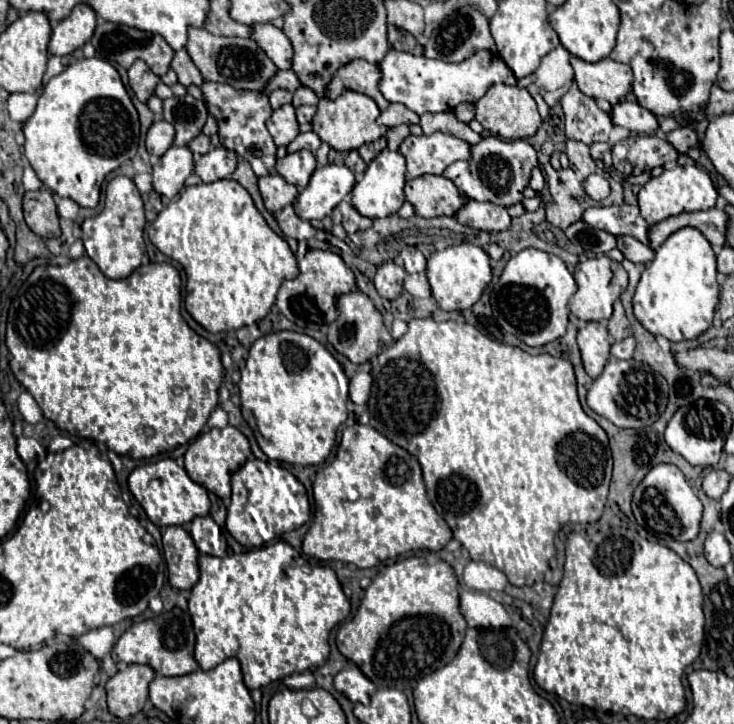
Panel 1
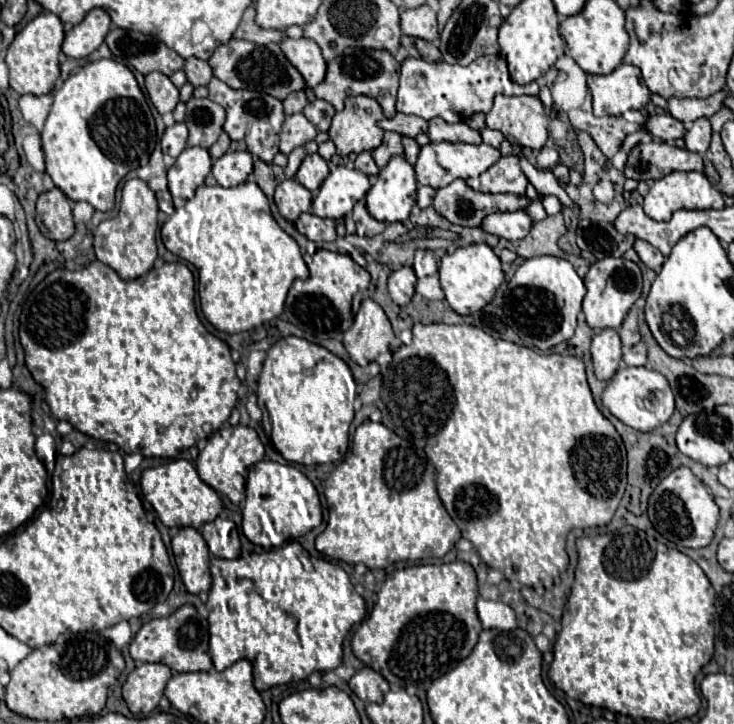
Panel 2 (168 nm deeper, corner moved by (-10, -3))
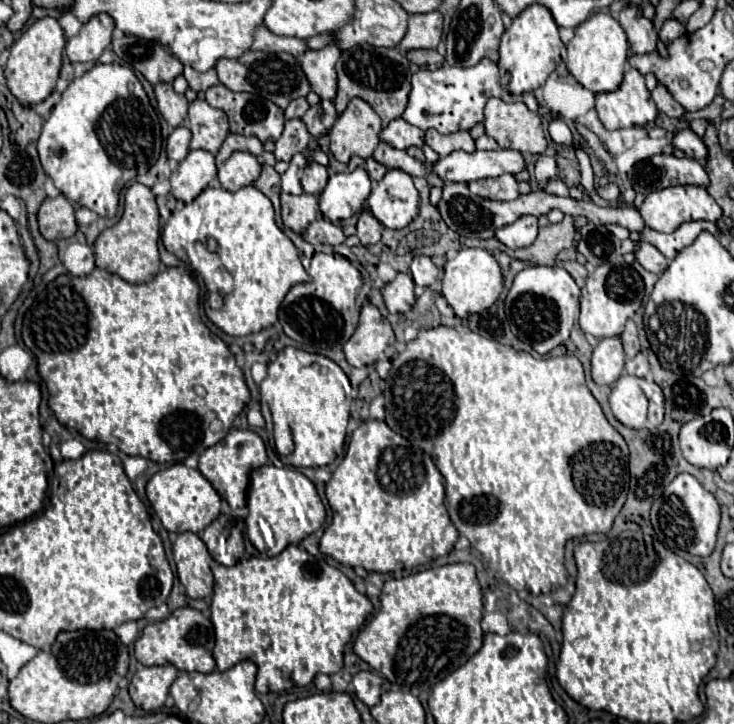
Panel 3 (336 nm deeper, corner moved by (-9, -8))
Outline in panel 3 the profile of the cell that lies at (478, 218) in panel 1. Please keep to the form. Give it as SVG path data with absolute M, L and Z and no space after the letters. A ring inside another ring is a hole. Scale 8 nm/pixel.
M520 216L516 222L496 230L496 238L508 248L530 246L538 236L538 222L534 216Z

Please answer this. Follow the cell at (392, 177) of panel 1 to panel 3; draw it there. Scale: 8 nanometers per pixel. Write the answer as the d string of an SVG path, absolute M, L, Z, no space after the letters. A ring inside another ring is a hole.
M388 170L368 196L368 206L386 228L406 228L418 214L418 190L404 170Z

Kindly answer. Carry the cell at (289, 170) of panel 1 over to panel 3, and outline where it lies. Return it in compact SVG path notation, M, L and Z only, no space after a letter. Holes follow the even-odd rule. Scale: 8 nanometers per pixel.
M308 162L308 166L304 168L304 176L302 176L304 192L318 196L324 190L326 182L328 182L328 170L316 162Z

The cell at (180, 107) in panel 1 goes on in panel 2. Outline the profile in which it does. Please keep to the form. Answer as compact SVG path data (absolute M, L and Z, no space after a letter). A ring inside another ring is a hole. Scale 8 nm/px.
M195 99L187 101L187 115L185 125L189 127L189 145L199 145L209 149L219 133L223 131L225 111L211 99Z

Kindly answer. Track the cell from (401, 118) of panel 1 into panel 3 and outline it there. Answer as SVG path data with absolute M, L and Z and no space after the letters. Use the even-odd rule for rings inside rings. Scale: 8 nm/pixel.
M394 118L382 132L380 132L380 140L392 144L394 148L406 150L410 146L424 146L424 130L408 124L404 118Z

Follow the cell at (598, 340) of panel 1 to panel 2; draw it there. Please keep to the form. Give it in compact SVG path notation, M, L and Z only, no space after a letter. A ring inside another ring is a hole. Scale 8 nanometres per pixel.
M601 329L593 335L591 355L595 375L601 381L609 381L621 365L621 339L615 329Z

